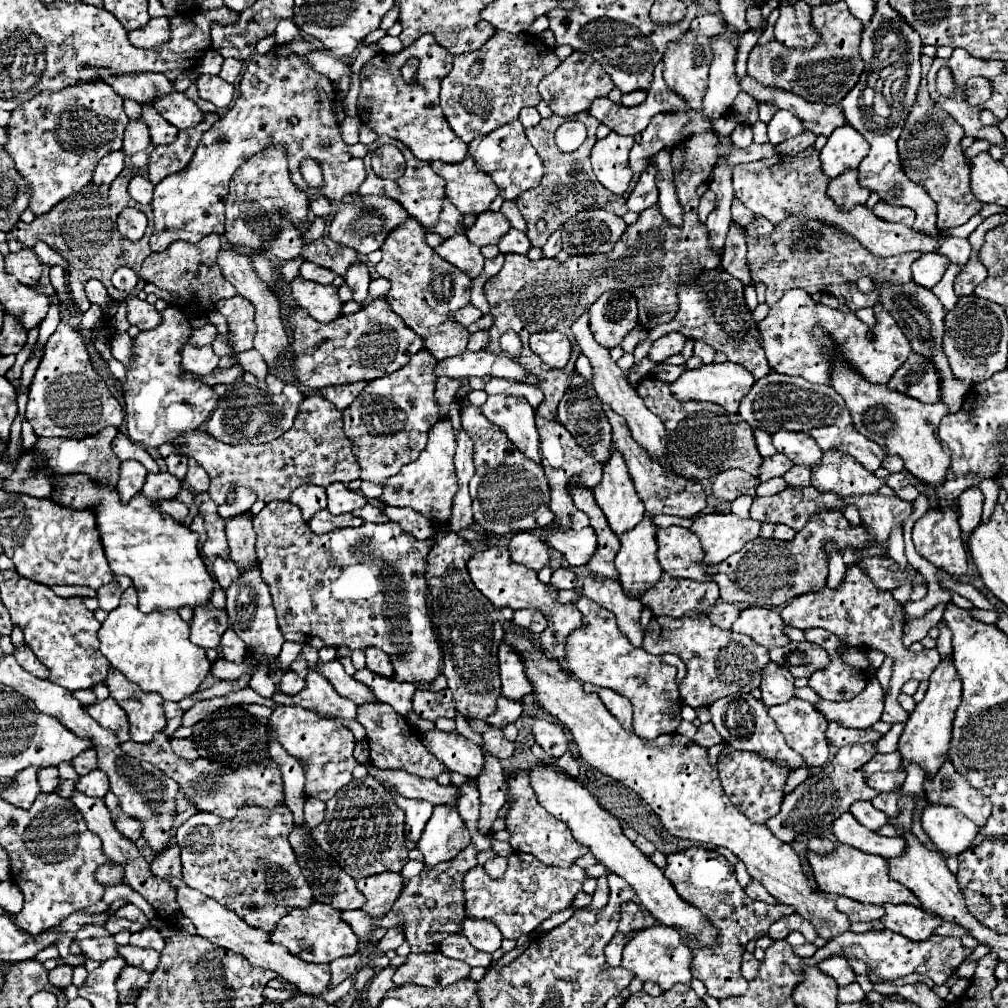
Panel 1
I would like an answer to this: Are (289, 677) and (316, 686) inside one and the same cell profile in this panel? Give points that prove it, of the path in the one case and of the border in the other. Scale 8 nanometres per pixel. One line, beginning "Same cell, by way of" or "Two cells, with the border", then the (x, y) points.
Two cells, with the border (279, 691), (289, 696), (297, 695), (306, 688), (305, 679)

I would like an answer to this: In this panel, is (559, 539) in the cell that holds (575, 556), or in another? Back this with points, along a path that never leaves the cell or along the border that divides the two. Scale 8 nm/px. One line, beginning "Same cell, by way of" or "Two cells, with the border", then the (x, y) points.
Same cell, by way of (566, 546)

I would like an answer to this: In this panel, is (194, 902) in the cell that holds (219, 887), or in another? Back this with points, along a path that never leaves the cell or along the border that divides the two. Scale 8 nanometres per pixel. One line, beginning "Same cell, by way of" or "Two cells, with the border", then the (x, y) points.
Two cells, with the border (181, 877), (182, 881), (189, 888), (195, 889), (211, 897), (225, 908), (231, 909), (248, 925), (257, 927), (262, 931), (271, 932)

